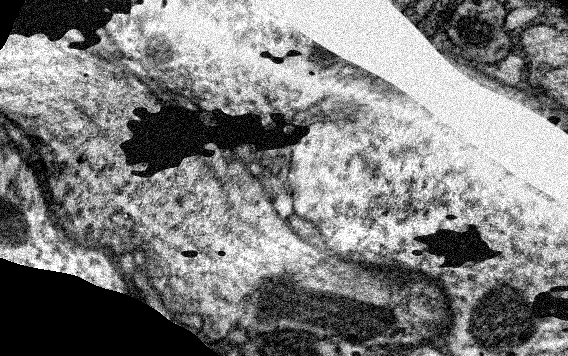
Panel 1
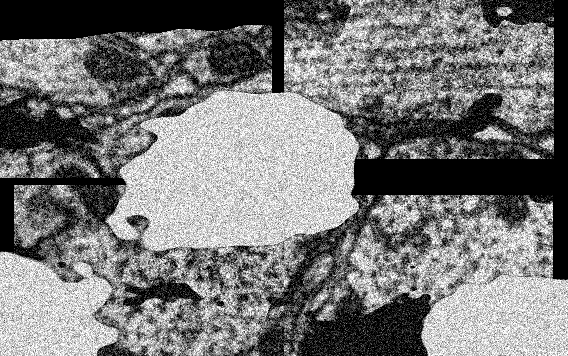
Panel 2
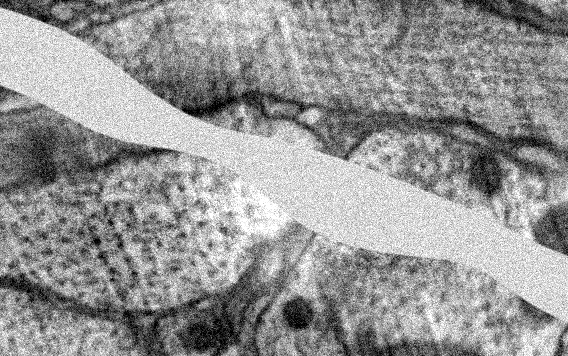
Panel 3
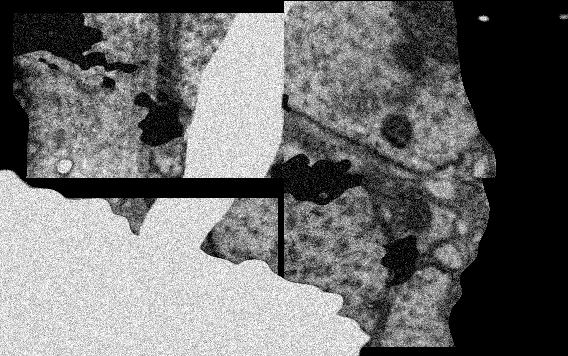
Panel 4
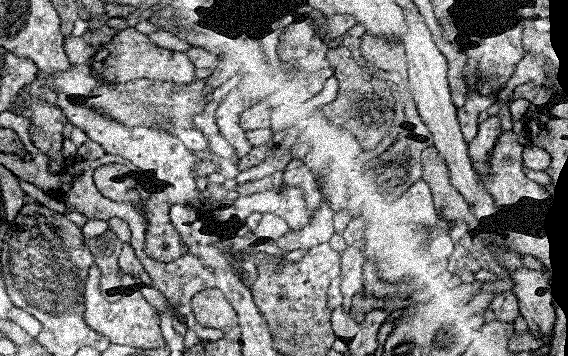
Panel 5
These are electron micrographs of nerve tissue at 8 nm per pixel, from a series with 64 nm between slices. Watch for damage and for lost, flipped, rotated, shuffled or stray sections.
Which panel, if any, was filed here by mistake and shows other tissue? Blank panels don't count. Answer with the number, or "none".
5

